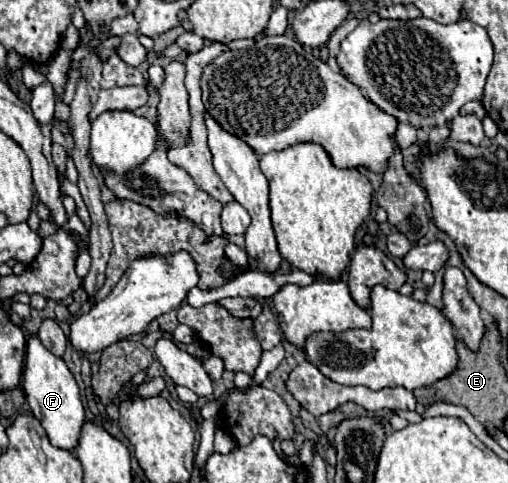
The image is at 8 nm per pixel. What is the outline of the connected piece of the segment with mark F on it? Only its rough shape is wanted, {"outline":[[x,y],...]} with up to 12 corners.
{"outline":[[29,336],[23,390],[53,446],[77,446],[85,408],[65,360]]}

